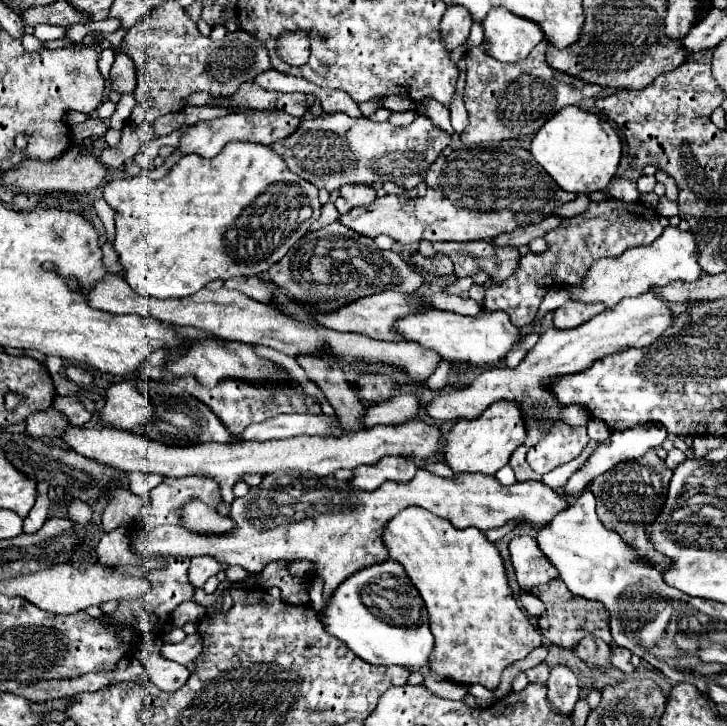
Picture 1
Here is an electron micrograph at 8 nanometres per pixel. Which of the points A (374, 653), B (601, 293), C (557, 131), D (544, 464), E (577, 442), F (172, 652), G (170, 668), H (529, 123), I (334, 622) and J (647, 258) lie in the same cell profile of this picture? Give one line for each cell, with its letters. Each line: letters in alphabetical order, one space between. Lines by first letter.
A I
B J
C
D E
F
G
H

